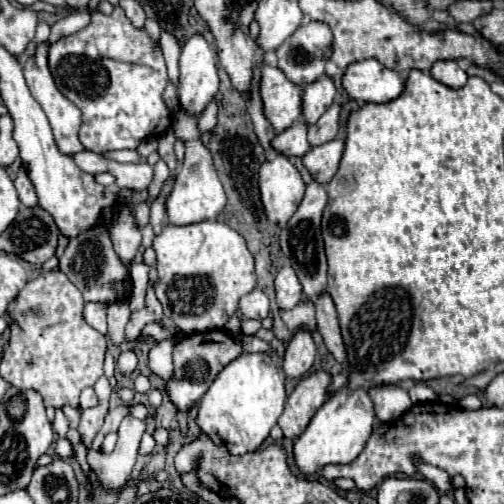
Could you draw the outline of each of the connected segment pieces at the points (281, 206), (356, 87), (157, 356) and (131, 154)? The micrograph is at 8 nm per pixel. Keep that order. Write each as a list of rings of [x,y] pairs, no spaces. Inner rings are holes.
[[[279,154],[273,162],[263,162],[259,168],[259,194],[267,220],[287,224],[305,194],[301,174],[287,156]]]
[[[369,58],[347,66],[341,78],[341,86],[347,92],[347,96],[357,102],[381,104],[395,100],[403,92],[405,78],[395,70],[389,70],[383,64]]]
[[[171,338],[157,342],[151,350],[149,350],[149,368],[151,372],[155,372],[161,378],[173,378],[173,361],[172,361],[173,345]]]
[[[117,150],[117,152],[105,152],[103,154],[105,158],[109,160],[115,160],[115,162],[139,162],[139,156],[135,150]]]

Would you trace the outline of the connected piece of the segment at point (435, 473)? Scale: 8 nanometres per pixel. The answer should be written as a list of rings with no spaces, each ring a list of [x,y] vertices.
[[[415,458],[415,468],[417,468],[417,472],[423,474],[429,482],[433,482],[441,492],[449,492],[449,490],[453,490],[451,482],[449,482],[449,476],[447,476],[441,468],[431,466],[431,464],[425,464],[421,458]]]

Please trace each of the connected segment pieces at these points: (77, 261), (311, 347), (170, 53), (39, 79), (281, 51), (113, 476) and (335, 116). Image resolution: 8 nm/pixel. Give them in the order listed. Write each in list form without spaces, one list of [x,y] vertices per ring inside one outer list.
[[[113,208],[103,210],[103,214],[99,216],[99,224],[91,226],[91,230],[85,230],[83,234],[75,236],[69,240],[63,256],[59,258],[59,270],[67,274],[67,278],[79,288],[79,292],[83,294],[85,302],[97,300],[97,302],[105,302],[105,304],[115,304],[115,302],[127,302],[129,300],[129,292],[127,294],[119,294],[113,284],[121,282],[125,286],[131,284],[131,276],[127,270],[127,264],[115,254],[113,250],[113,242],[109,238],[109,224],[115,220],[115,212]]]
[[[299,330],[295,332],[293,340],[289,342],[283,354],[281,370],[285,372],[287,378],[301,378],[313,366],[313,358],[315,358],[315,342],[311,338],[311,332]]]
[[[161,32],[161,52],[163,52],[163,58],[165,58],[165,62],[167,62],[169,80],[171,80],[173,84],[177,84],[177,78],[179,78],[179,66],[177,66],[177,60],[179,60],[181,48],[177,46],[175,38],[173,38],[169,32]]]
[[[41,44],[41,46],[37,48],[35,56],[31,56],[31,58],[25,62],[25,80],[27,80],[27,86],[29,86],[31,94],[33,94],[33,98],[41,104],[43,112],[47,114],[47,120],[49,120],[49,124],[51,124],[51,128],[53,128],[55,144],[59,146],[61,154],[75,156],[75,154],[79,154],[79,152],[85,150],[85,146],[79,142],[79,136],[77,136],[79,126],[81,126],[81,112],[79,112],[79,108],[77,108],[71,100],[67,100],[67,98],[57,90],[57,86],[55,86],[55,82],[53,82],[53,76],[51,76],[51,72],[49,72],[49,64],[47,64],[47,50],[49,50],[49,46],[47,46],[47,44]]]
[[[323,22],[299,26],[295,34],[277,48],[279,70],[305,88],[325,74],[327,58],[331,56],[331,30]]]
[[[125,416],[119,424],[117,446],[111,454],[105,456],[95,450],[87,452],[87,462],[105,488],[117,490],[129,478],[135,458],[137,458],[137,448],[139,448],[139,440],[143,432],[145,432],[143,420]]]
[[[333,104],[325,110],[317,124],[307,128],[307,140],[311,146],[319,146],[333,140],[337,136],[337,130],[339,130],[339,104]]]

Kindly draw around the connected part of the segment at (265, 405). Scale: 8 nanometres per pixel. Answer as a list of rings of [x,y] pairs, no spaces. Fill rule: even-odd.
[[[241,354],[219,372],[201,398],[197,426],[217,446],[227,446],[231,454],[255,452],[277,424],[285,398],[285,376],[269,354]]]

